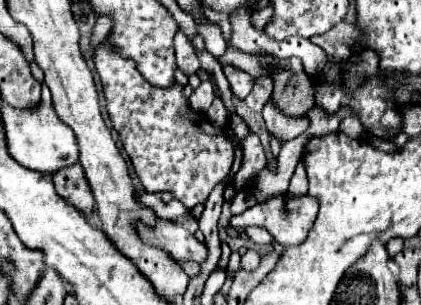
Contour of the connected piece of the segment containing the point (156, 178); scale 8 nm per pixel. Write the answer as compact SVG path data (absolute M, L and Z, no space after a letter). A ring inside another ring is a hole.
M100 44L96 48L94 56L96 70L102 78L104 96L108 102L108 114L112 120L112 126L118 130L120 140L124 144L126 154L130 156L134 170L144 184L146 192L172 192L176 200L180 200L186 208L194 208L196 204L204 204L212 188L230 172L232 160L234 160L234 146L224 136L222 128L212 126L204 114L192 112L188 106L188 100L182 96L182 86L174 84L172 88L154 88L150 86L140 72L136 70L134 62L122 58L120 54L112 52L110 46Z

